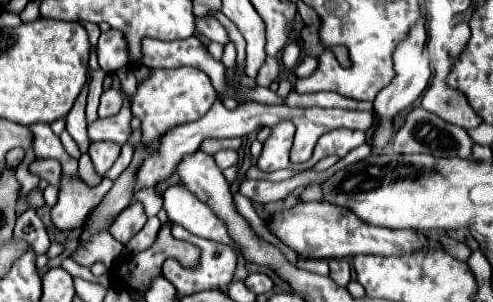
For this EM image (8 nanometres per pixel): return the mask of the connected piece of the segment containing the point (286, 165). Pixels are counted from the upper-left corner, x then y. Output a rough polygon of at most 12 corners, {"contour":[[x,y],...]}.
{"contour":[[280,121],[262,143],[258,169],[294,169],[294,123]]}

